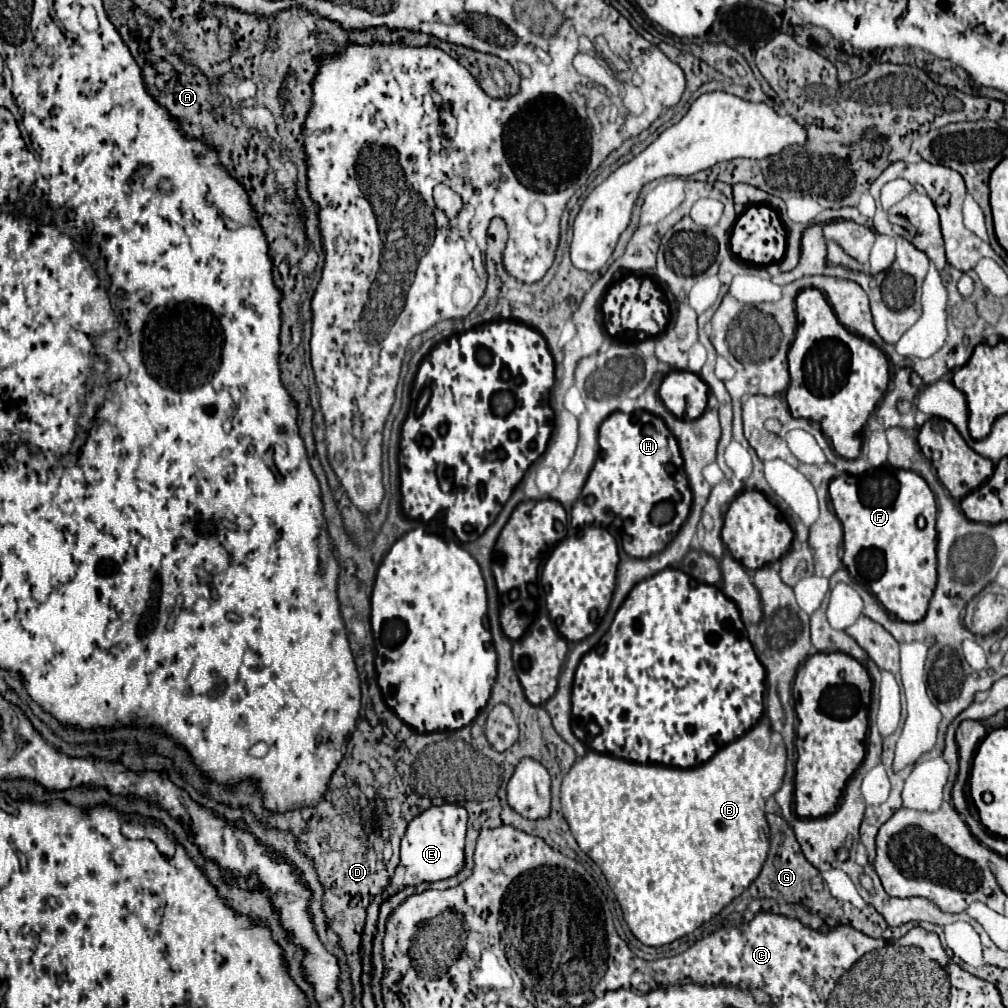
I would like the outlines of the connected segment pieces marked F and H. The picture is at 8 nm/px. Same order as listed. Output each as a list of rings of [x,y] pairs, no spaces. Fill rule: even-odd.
[[[884,466],[884,468],[872,468],[860,476],[850,476],[850,474],[842,474],[842,476],[836,476],[830,484],[830,500],[832,500],[832,508],[836,512],[836,516],[840,518],[842,526],[844,526],[844,566],[848,568],[850,576],[854,582],[866,586],[880,602],[882,606],[892,612],[898,620],[904,620],[904,622],[918,622],[924,618],[926,614],[926,608],[928,608],[928,600],[934,592],[934,586],[936,586],[936,500],[934,500],[934,494],[932,490],[928,488],[926,480],[916,474],[916,472],[910,472],[910,470],[896,470],[896,468],[890,468],[890,466]],[[918,516],[924,516],[926,518],[926,528],[920,530],[916,526],[916,518]]]
[[[644,410],[632,414],[614,412],[600,426],[600,454],[570,516],[572,526],[578,528],[602,522],[604,510],[614,512],[632,540],[624,550],[634,558],[648,558],[662,552],[676,536],[688,518],[690,504],[692,492],[680,448],[664,420]],[[658,504],[670,504],[670,522],[652,522],[652,508]]]

